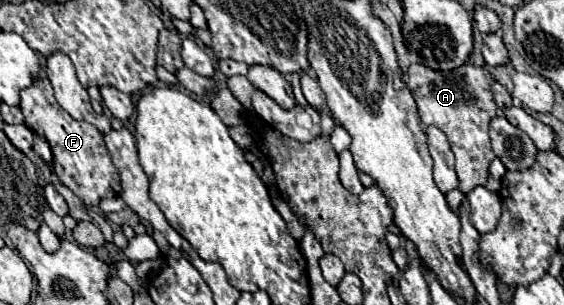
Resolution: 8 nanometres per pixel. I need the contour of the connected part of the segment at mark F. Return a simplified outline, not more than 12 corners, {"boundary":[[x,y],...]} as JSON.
{"boundary":[[49,79],[21,91],[25,125],[87,207],[121,193],[97,127],[63,111]]}

